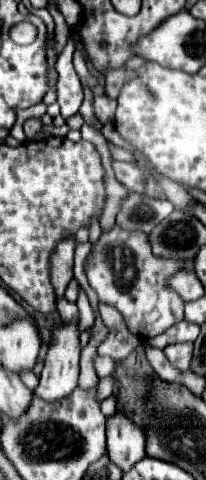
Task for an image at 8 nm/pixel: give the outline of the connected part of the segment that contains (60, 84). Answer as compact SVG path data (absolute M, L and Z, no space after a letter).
M69 40L63 52L57 58L57 104L61 106L61 116L67 120L69 116L77 114L83 102L83 88L79 82L79 76L73 68L73 42Z

